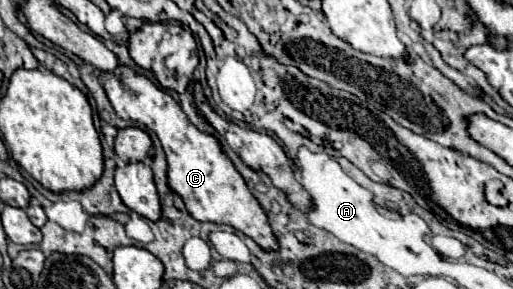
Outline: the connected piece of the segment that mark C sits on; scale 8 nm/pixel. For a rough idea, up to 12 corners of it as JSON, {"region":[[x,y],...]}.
{"region":[[149,78],[103,86],[123,120],[159,136],[169,188],[195,220],[279,248],[265,210],[215,136]]}

